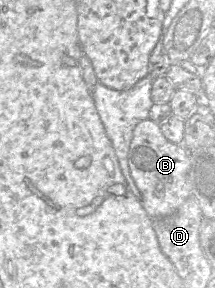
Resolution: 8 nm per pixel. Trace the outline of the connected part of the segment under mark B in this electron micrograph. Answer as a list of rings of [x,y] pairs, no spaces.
[[[151,119],[138,123],[128,154],[131,176],[141,193],[141,203],[151,219],[160,219],[174,214],[191,196],[189,181],[190,160],[182,144],[169,141],[160,126]]]

